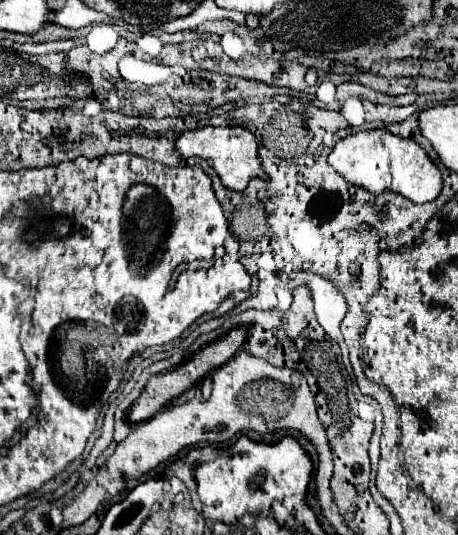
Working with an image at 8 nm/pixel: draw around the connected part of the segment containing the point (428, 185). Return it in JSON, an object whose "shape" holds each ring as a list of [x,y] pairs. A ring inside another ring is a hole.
{"shape":[[[388,129],[358,131],[340,139],[328,155],[328,163],[342,173],[346,181],[370,189],[370,193],[382,193],[390,189],[414,203],[428,203],[434,201],[442,191],[442,173],[432,163],[428,153],[416,141],[402,139]]]}

